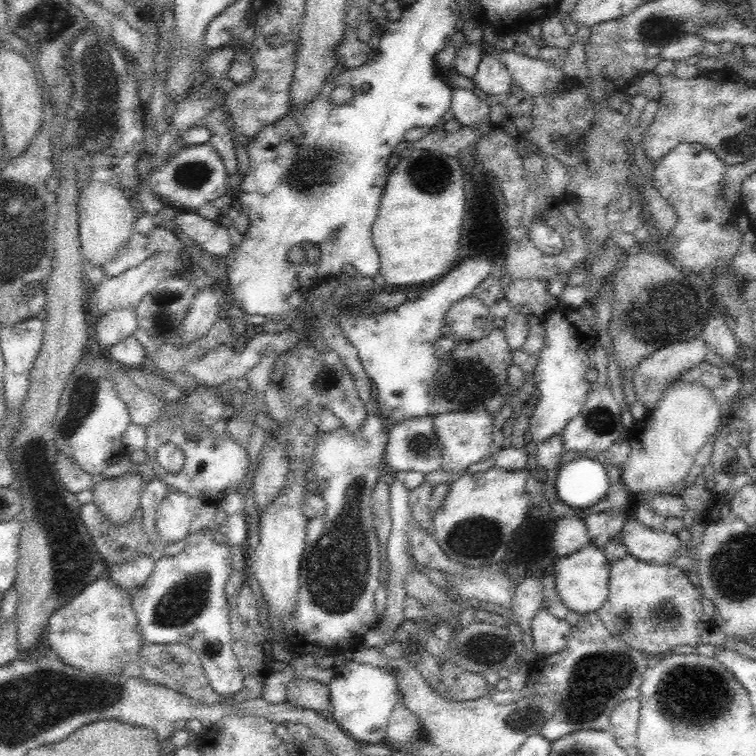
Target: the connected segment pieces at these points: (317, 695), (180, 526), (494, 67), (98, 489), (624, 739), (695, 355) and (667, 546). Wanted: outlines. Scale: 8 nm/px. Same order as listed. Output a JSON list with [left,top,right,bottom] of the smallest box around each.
[[286,678,331,714],[155,490,202,546],[472,52,515,96],[93,473,147,526],[610,699,641,748],[630,335,708,410],[620,518,681,564]]

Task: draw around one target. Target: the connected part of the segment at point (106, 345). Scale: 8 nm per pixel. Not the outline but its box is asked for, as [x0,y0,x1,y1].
[97,308,139,353]

